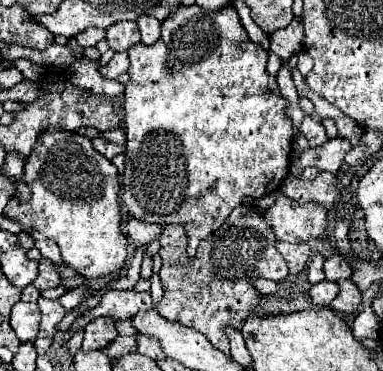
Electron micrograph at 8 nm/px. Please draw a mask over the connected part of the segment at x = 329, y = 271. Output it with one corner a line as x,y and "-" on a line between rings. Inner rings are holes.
334,254
334,256
326,258
326,262
324,262
324,272
326,272
326,280
338,282
338,280
342,280
342,278
350,278
352,268
350,268
350,264
346,262
344,256

